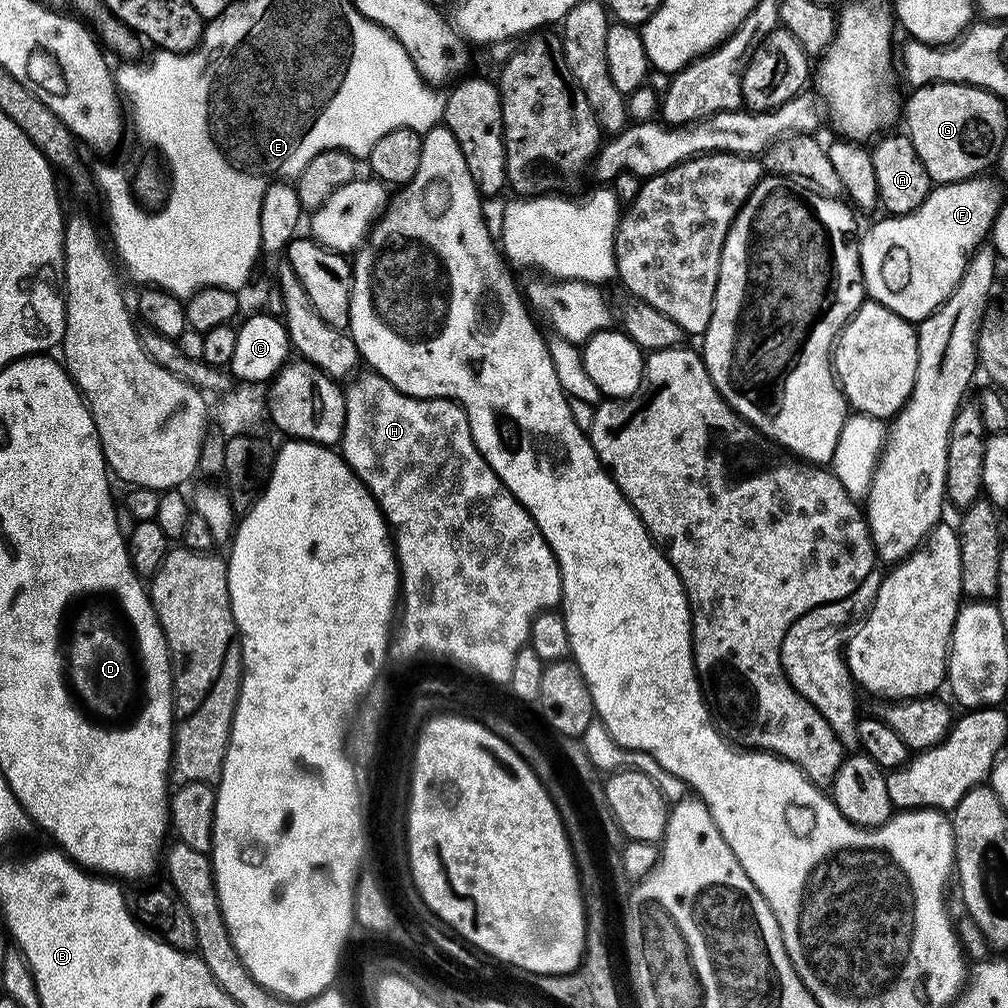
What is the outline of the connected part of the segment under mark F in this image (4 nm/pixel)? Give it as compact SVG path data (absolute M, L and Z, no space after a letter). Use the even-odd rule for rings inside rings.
M988 178L936 184L926 202L919 204L913 212L906 212L903 216L885 215L885 220L878 221L864 237L859 237L860 269L869 301L886 306L903 320L919 322L950 298L963 277L969 257L989 235L1002 205L999 186L992 180L984 179Z

